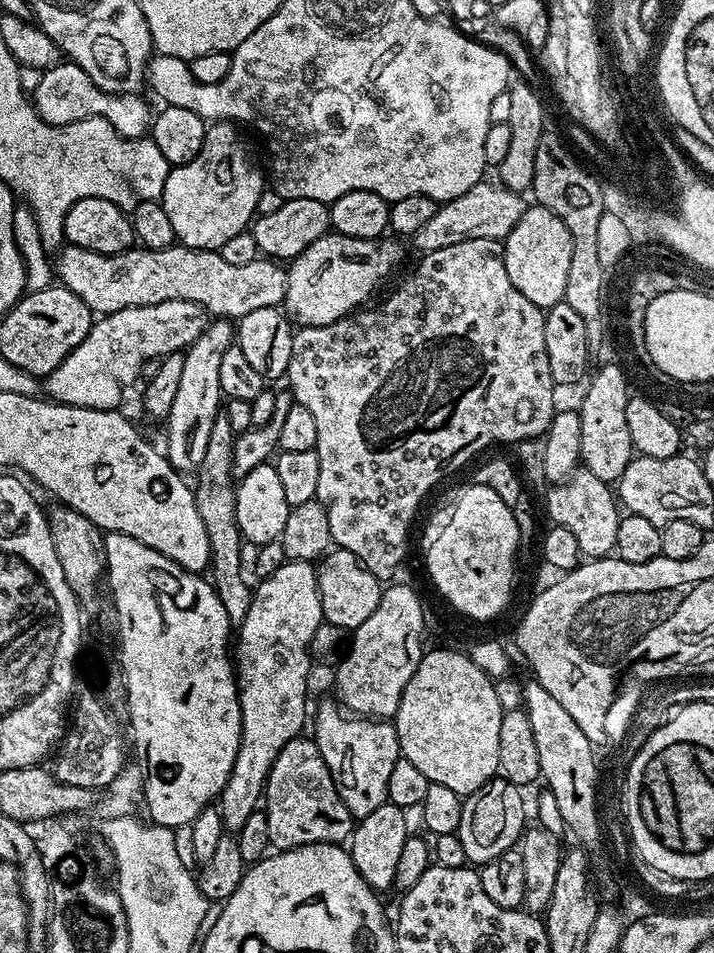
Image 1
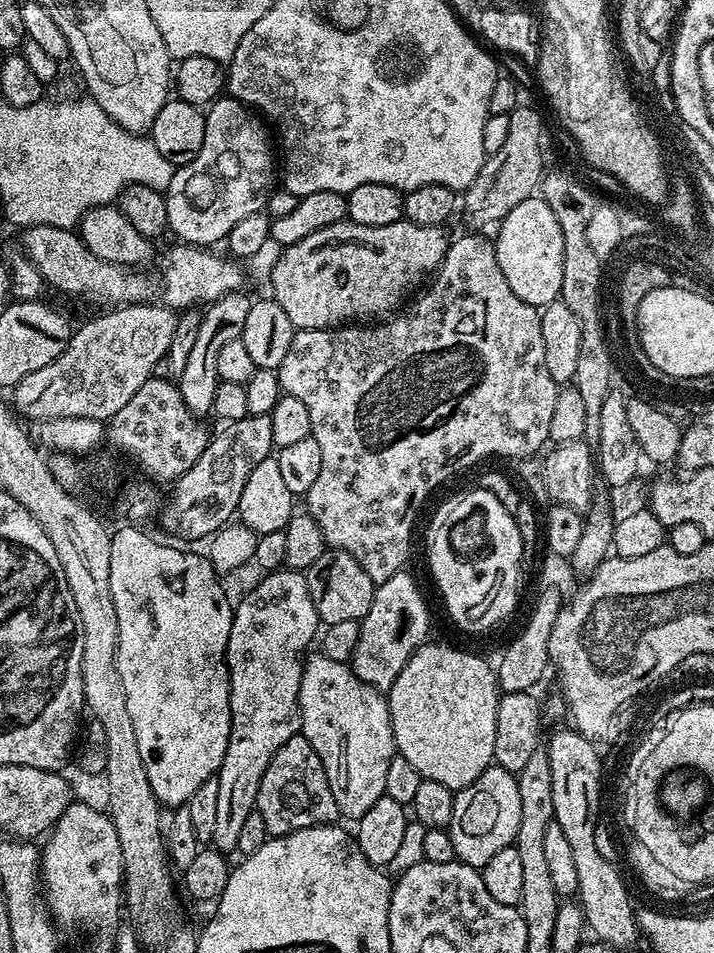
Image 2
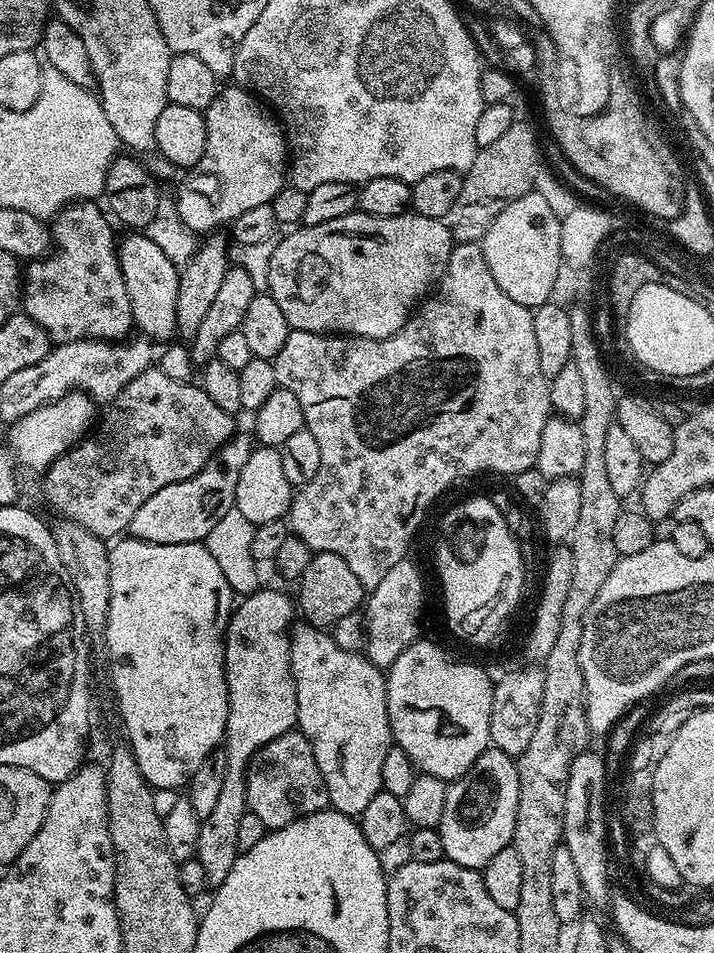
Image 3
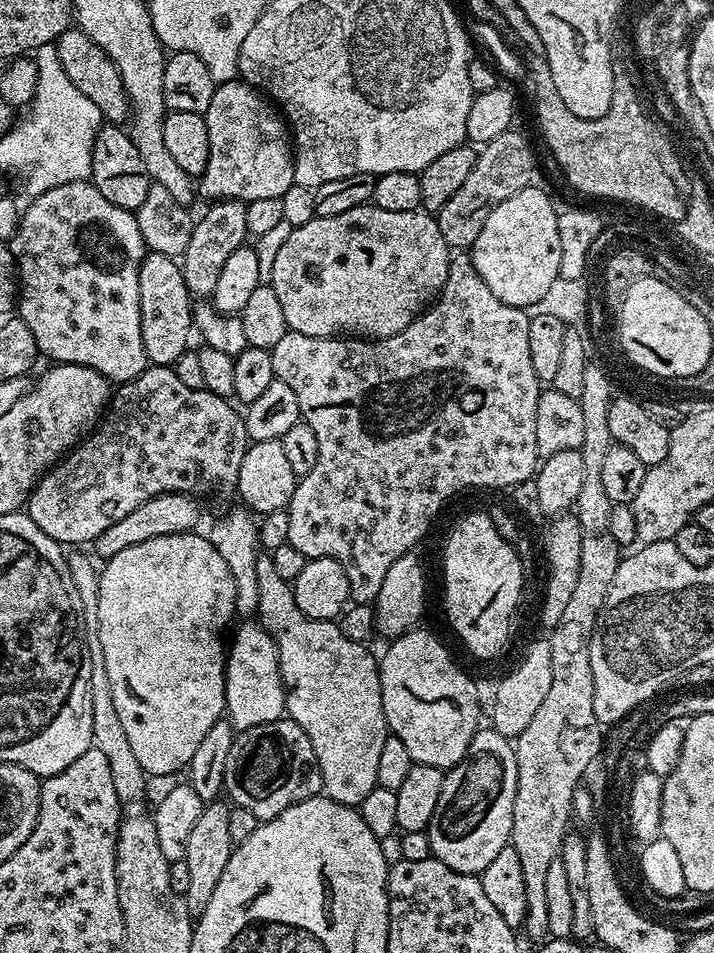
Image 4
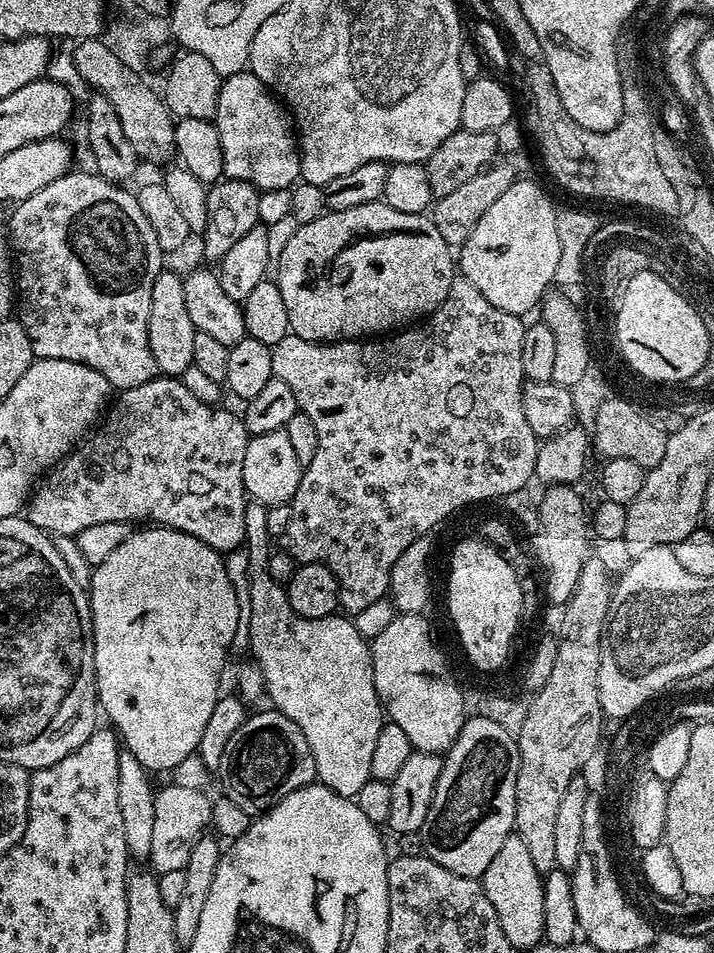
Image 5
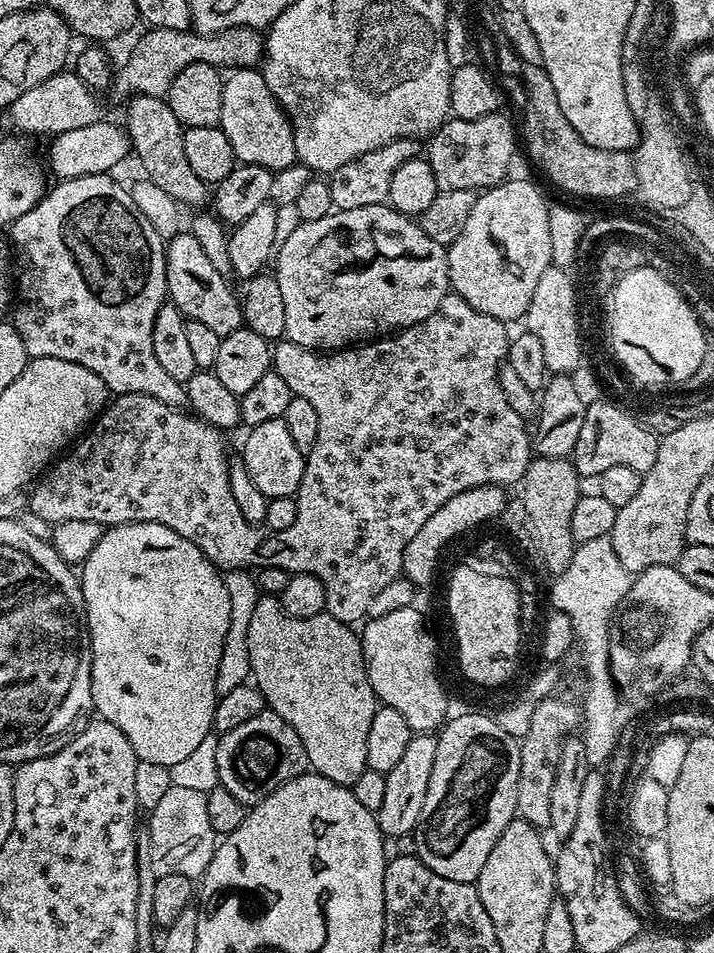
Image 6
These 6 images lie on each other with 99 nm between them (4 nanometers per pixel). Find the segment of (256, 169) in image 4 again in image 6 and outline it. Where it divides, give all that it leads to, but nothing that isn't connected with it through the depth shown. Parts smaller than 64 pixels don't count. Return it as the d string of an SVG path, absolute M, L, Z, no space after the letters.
M237 68L223 77L222 118L219 128L230 138L237 161L268 168L272 173L281 172L297 163L292 123L284 108L266 86L263 71L256 68Z

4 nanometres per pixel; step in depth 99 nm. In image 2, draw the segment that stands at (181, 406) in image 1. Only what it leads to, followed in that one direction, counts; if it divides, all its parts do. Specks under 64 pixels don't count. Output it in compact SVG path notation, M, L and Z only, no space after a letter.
M243 291L228 292L203 309L198 326L198 338L190 350L190 358L186 358L186 370L182 370L178 378L182 398L186 402L188 411L193 414L211 413L214 390L221 382L218 378L218 354L222 351L222 346L226 346L226 342L240 339L242 326L246 326L246 314L250 314L253 297L244 295Z

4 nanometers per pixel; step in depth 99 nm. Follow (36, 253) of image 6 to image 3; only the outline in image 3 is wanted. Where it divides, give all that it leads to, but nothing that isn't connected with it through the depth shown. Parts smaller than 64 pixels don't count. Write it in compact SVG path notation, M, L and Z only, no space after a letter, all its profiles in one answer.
M77 202L61 209L50 224L51 251L43 258L31 261L22 272L23 315L29 316L35 324L42 326L53 345L69 344L79 340L120 342L131 333L128 331L133 331L134 328L130 294L126 294L126 282L122 278L118 235L116 236L115 230L112 229L113 221L98 204Z

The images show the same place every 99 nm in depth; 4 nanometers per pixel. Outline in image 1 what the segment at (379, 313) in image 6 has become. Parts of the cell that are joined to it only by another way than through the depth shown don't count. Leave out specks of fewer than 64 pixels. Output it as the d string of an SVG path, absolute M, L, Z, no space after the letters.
M329 231L318 242L310 242L302 254L287 265L286 294L283 311L297 325L330 326L343 316L351 316L376 292L376 287L395 270L404 252L395 239L350 238L341 232Z

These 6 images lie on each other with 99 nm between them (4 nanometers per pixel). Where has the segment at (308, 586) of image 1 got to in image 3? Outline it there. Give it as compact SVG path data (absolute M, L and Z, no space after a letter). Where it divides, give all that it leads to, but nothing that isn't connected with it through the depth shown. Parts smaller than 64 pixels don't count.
M261 586L249 596L243 597L233 607L232 616L228 620L228 631L224 634L224 673L228 683L228 717L222 745L226 758L226 782L222 782L222 790L218 793L218 799L210 818L200 821L198 850L194 857L198 862L202 862L202 866L206 869L206 878L212 886L218 886L224 881L226 874L230 874L230 866L234 866L236 857L240 855L238 822L242 814L249 812L244 775L248 772L248 764L252 761L252 755L262 746L266 746L266 742L274 742L274 738L291 732L297 727L298 702L290 658L292 649L290 629L294 624L292 612L294 616L293 597L291 600L286 593L279 592L276 588Z

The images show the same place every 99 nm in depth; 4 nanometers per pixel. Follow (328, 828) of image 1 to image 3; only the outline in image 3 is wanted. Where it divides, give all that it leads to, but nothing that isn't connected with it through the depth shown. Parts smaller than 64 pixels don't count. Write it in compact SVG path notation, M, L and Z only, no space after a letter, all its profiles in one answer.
M299 730L282 734L274 738L274 742L266 742L266 746L252 755L244 777L248 811L262 818L265 829L281 828L300 816L315 817L329 807L322 770L318 770L310 742Z

